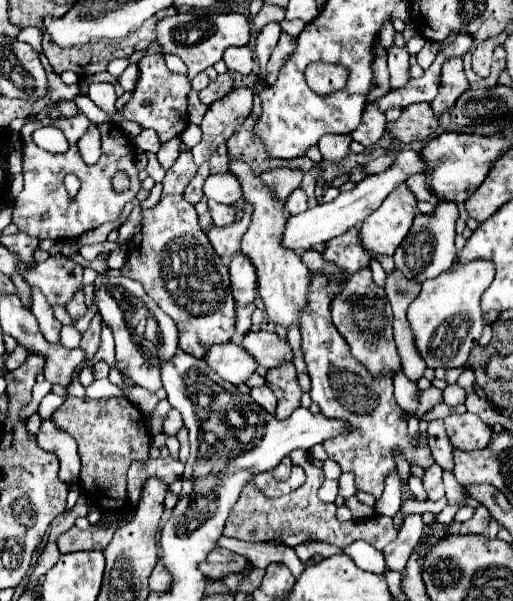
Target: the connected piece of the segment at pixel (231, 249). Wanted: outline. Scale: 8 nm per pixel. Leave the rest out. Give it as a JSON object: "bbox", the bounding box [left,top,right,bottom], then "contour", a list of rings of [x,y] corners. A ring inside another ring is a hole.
{"bbox":[206,200,253,256],"contour":[[[244,200],[243,217],[230,226],[212,226],[206,236],[210,244],[214,246],[218,256],[232,256],[236,250],[240,250],[240,240],[250,226],[253,206]]]}

